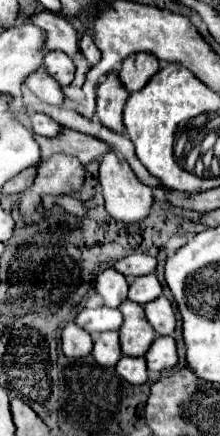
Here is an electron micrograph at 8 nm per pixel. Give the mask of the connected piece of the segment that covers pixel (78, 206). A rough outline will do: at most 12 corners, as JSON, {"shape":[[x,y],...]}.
{"shape":[[68,195],[47,196],[45,208],[61,204],[81,219],[87,215],[83,201]]}

